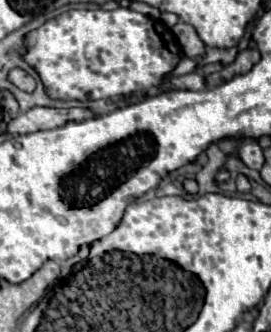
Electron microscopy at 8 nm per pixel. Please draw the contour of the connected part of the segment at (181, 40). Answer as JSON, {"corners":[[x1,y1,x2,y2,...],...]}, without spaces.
{"corners":[[179,21,171,31,173,31,173,35,177,37,177,43,179,43,179,47,183,49,183,53,185,53,187,57,195,59,195,57,199,57,199,55,205,53,203,41,199,39,197,31,195,31,189,23]]}

